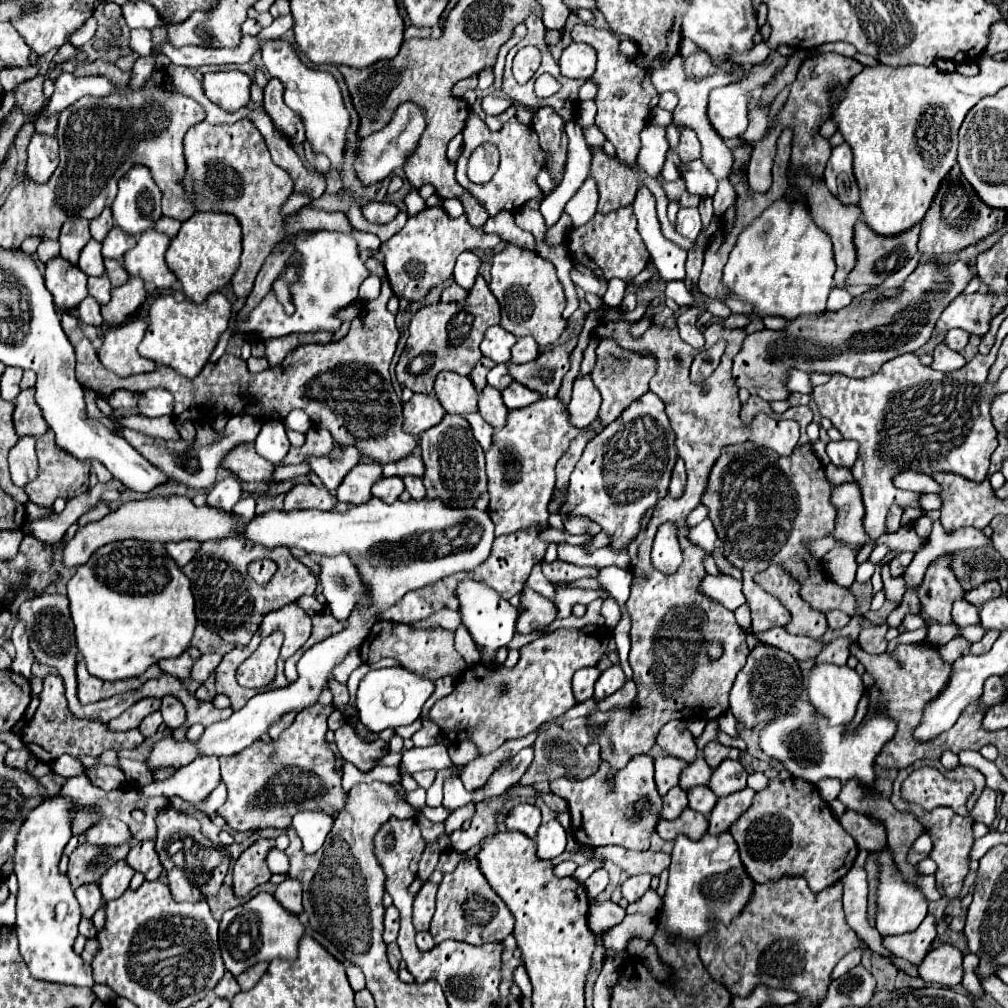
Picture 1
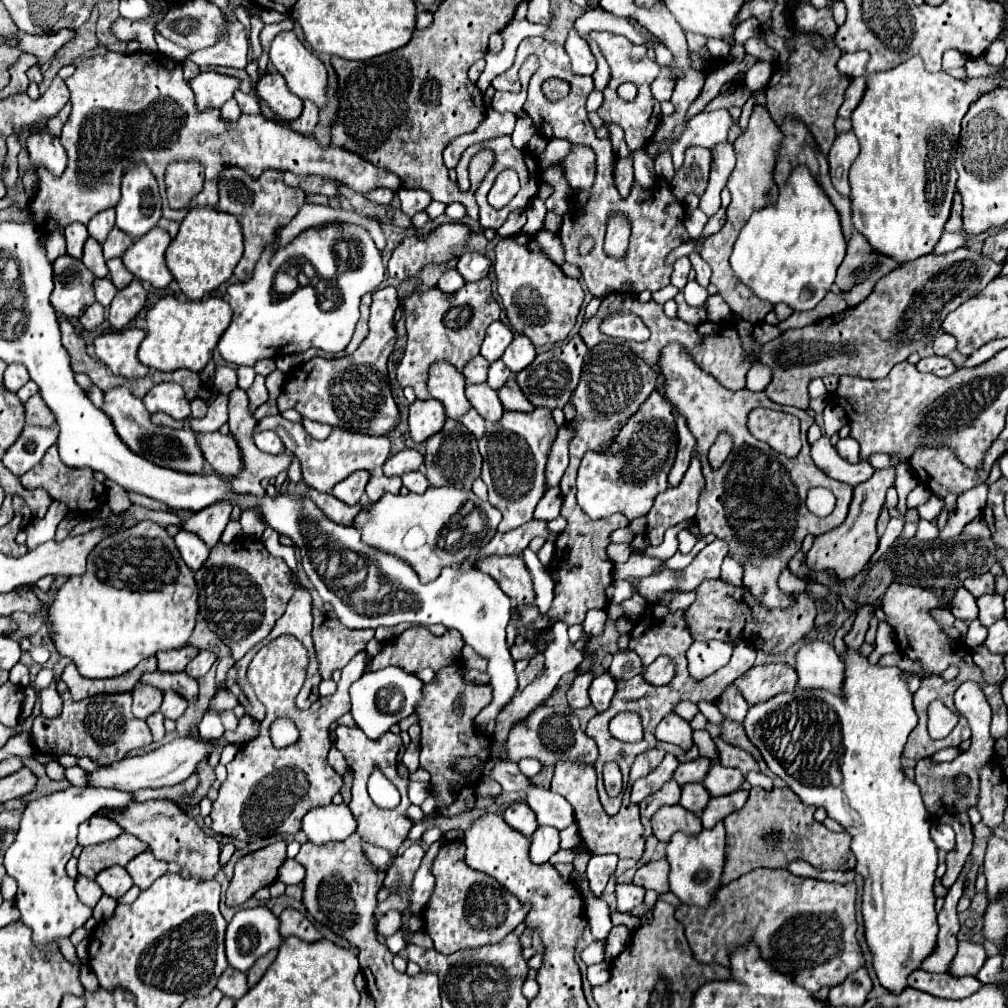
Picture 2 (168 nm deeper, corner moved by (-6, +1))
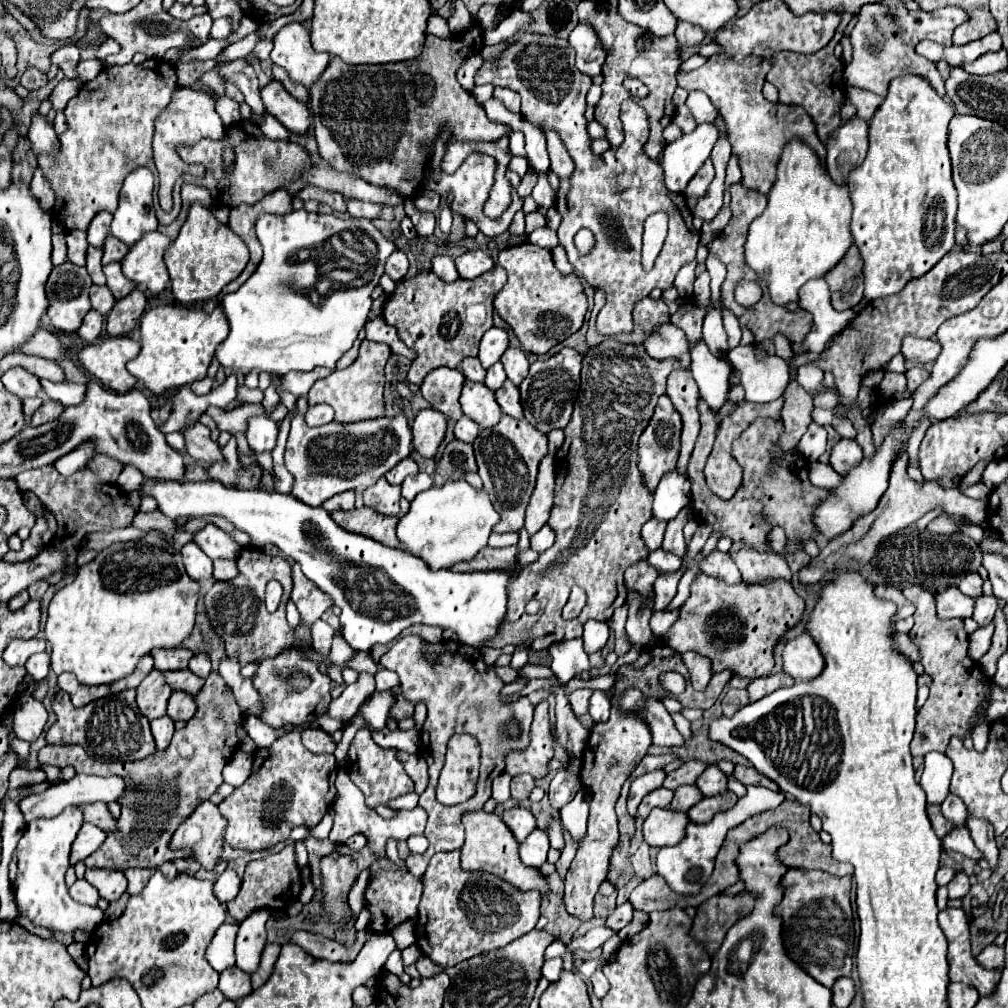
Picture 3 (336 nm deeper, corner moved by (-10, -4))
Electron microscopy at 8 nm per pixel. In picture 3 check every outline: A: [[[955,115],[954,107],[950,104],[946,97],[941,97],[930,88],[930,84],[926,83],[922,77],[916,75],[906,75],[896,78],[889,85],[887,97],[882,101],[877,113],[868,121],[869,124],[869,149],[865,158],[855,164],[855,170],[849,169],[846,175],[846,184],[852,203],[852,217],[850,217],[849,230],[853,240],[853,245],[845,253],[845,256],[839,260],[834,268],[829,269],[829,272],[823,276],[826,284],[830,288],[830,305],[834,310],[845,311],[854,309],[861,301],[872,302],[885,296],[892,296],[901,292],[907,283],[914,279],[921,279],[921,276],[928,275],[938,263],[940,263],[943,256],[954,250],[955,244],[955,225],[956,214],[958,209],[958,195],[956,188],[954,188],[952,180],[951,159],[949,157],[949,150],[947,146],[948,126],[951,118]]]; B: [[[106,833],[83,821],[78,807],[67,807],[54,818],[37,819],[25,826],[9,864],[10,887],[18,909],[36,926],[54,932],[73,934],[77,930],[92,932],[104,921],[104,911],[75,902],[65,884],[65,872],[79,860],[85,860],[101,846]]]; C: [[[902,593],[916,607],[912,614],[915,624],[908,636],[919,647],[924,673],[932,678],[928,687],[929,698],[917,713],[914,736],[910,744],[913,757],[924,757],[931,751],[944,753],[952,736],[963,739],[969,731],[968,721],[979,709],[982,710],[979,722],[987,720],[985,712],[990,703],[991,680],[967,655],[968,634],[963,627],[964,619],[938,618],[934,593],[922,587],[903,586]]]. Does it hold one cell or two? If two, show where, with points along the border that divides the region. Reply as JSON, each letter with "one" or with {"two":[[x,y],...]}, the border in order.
{"A":{"two":[[853,245],[857,248],[861,259],[861,277],[863,279],[862,300]]},"B":{"two":[[84,823],[80,826],[70,845],[68,853],[70,866]]},"C":"one"}

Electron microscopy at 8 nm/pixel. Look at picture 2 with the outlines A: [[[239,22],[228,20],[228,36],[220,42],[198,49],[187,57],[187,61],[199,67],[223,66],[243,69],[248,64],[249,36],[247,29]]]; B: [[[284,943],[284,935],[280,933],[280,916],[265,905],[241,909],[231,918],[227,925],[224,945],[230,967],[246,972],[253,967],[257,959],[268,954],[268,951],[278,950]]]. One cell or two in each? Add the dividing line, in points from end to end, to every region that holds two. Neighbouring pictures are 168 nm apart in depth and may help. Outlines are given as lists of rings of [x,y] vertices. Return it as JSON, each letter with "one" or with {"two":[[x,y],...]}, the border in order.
{"A":"one","B":"one"}

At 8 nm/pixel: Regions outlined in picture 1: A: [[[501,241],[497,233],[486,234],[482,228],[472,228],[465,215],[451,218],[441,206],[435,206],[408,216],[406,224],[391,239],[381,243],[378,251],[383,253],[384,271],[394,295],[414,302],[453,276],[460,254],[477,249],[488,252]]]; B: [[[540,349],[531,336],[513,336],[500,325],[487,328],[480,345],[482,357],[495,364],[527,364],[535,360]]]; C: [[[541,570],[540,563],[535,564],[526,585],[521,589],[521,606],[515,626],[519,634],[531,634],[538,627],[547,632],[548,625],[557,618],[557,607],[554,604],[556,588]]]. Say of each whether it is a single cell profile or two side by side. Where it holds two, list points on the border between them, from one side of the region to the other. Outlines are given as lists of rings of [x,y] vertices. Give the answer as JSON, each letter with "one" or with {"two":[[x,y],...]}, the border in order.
{"A":"one","B":{"two":[[518,337],[510,348],[509,362]]},"C":{"two":[[525,585],[530,586],[553,603]]}}

